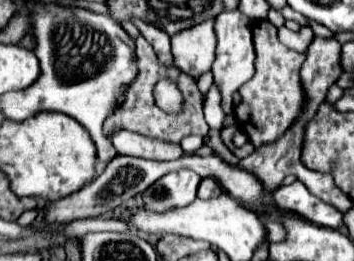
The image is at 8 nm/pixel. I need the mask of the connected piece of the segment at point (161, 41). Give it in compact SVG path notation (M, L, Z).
M134 19L134 25L142 31L142 35L150 41L150 45L154 47L154 53L158 55L158 61L162 63L162 65L172 65L173 55L172 51L170 51L170 37L164 33L164 31L160 31L160 29L156 29L154 25L144 25L144 23L140 23L138 19Z

